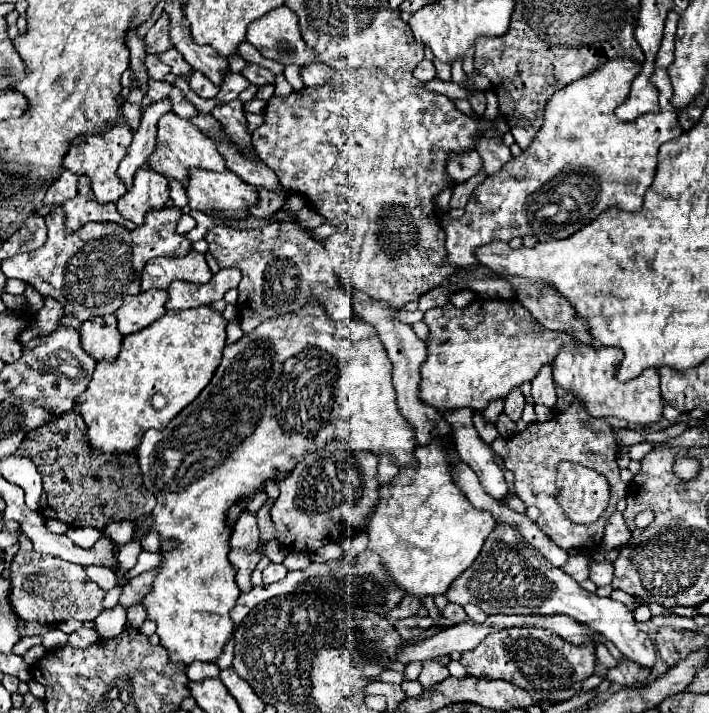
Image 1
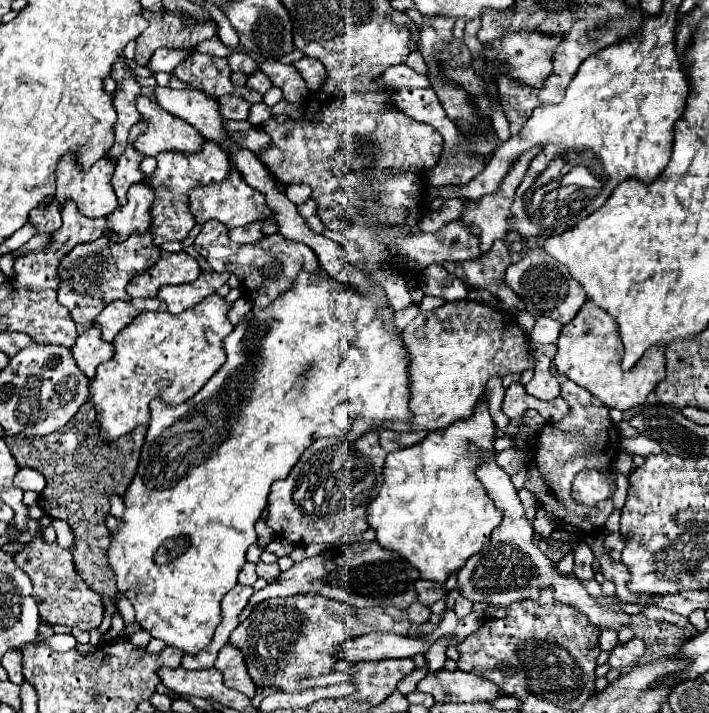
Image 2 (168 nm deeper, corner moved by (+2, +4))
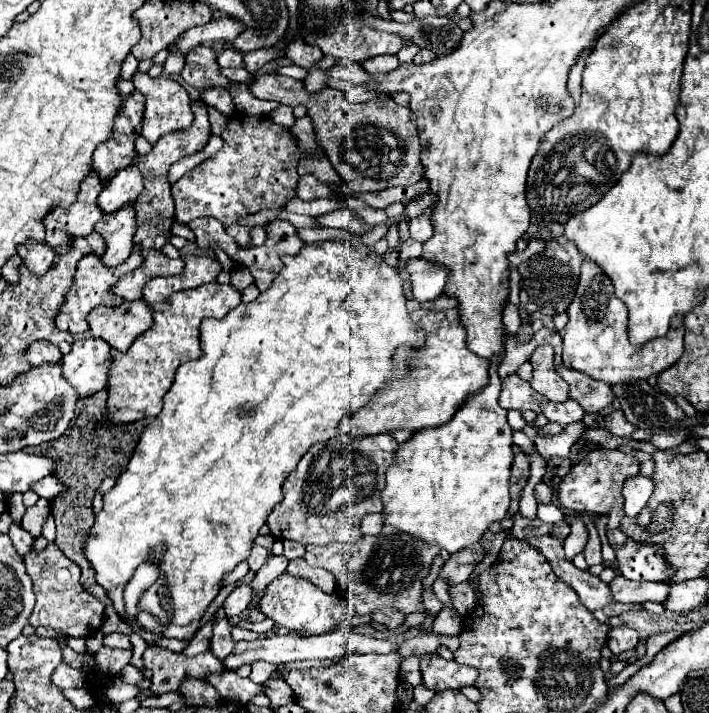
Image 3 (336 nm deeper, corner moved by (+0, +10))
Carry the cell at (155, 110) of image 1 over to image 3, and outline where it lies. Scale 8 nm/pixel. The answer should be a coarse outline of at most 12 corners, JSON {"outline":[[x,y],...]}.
{"outline":[[135,164],[107,180],[97,200],[103,212],[135,202],[143,174]]}

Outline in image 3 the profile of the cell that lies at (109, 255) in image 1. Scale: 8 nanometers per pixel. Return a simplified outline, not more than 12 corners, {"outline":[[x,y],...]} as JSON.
{"outline":[[141,248],[115,268],[87,254],[77,264],[57,328],[89,330],[89,312],[123,302],[111,292],[127,272],[143,264]]}

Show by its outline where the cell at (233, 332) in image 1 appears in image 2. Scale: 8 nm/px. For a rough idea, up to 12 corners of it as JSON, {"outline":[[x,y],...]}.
{"outline":[[247,296],[233,304],[229,320],[237,324],[251,308]]}

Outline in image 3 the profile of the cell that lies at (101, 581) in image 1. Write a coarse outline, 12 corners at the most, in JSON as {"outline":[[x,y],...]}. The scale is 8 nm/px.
{"outline":[[98,630],[86,639],[86,652],[96,654],[103,647],[103,634]]}

